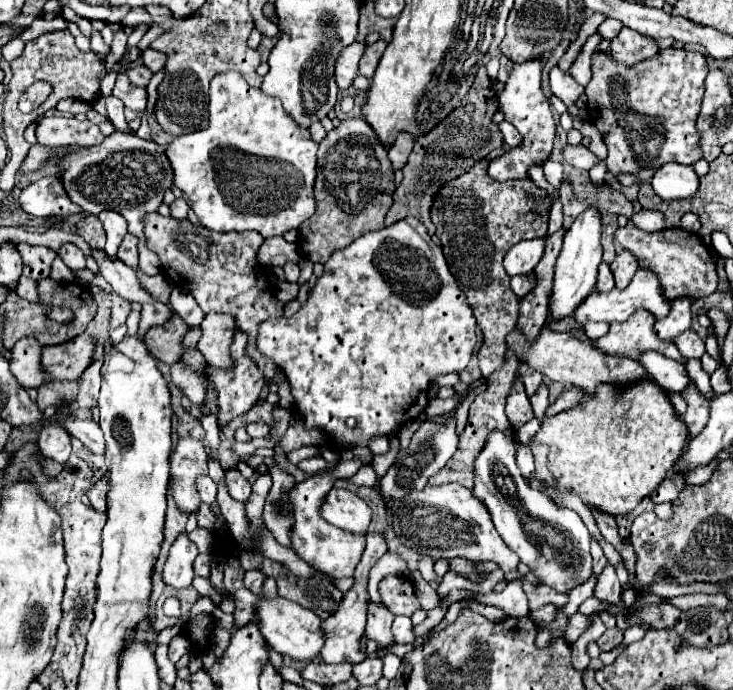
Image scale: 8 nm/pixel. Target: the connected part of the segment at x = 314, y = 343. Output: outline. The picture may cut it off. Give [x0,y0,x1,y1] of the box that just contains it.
[256,221,478,451]

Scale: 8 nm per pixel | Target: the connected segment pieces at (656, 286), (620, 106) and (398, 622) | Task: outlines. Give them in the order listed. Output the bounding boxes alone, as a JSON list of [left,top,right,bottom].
[[574,269,672,325],[586,47,706,181],[392,615,416,643]]

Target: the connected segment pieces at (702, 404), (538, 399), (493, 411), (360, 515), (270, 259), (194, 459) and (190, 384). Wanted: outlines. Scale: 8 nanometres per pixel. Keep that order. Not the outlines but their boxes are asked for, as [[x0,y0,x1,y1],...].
[[680,381,710,437],[530,383,548,421],[430,351,518,487],[322,487,372,535],[258,235,302,267],[170,439,208,513],[170,363,206,405]]

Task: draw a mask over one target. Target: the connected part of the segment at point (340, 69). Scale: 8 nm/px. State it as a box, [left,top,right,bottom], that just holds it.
[336,43,364,89]

